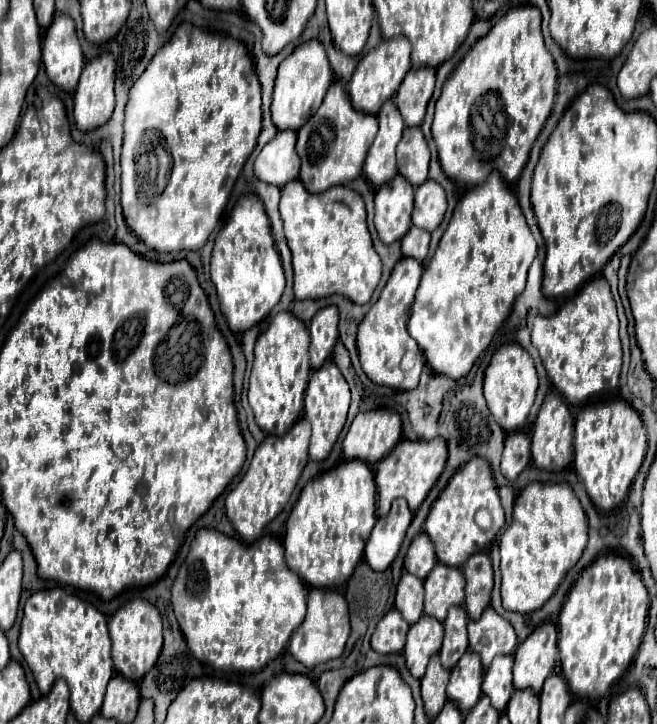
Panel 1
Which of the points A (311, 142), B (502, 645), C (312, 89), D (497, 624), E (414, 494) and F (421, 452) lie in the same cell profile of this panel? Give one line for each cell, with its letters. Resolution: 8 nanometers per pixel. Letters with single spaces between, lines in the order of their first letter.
A
B D
C
E F

